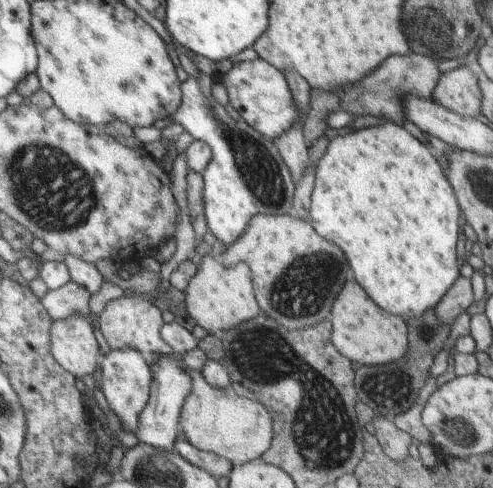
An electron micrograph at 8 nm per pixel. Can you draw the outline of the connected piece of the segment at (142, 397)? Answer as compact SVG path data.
M117 349L100 358L100 371L102 379L99 389L103 392L111 409L121 419L125 429L136 435L139 415L144 411L150 397L152 373L150 372L147 356L135 349Z

